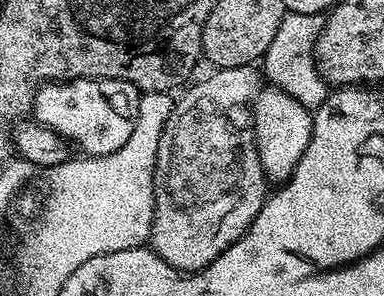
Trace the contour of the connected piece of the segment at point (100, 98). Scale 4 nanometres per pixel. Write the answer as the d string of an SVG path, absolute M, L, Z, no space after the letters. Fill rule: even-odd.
M74 78L70 82L47 82L34 97L33 121L79 146L86 156L101 156L116 152L124 140L132 136L134 121L140 109L140 91L128 80L107 78Z

